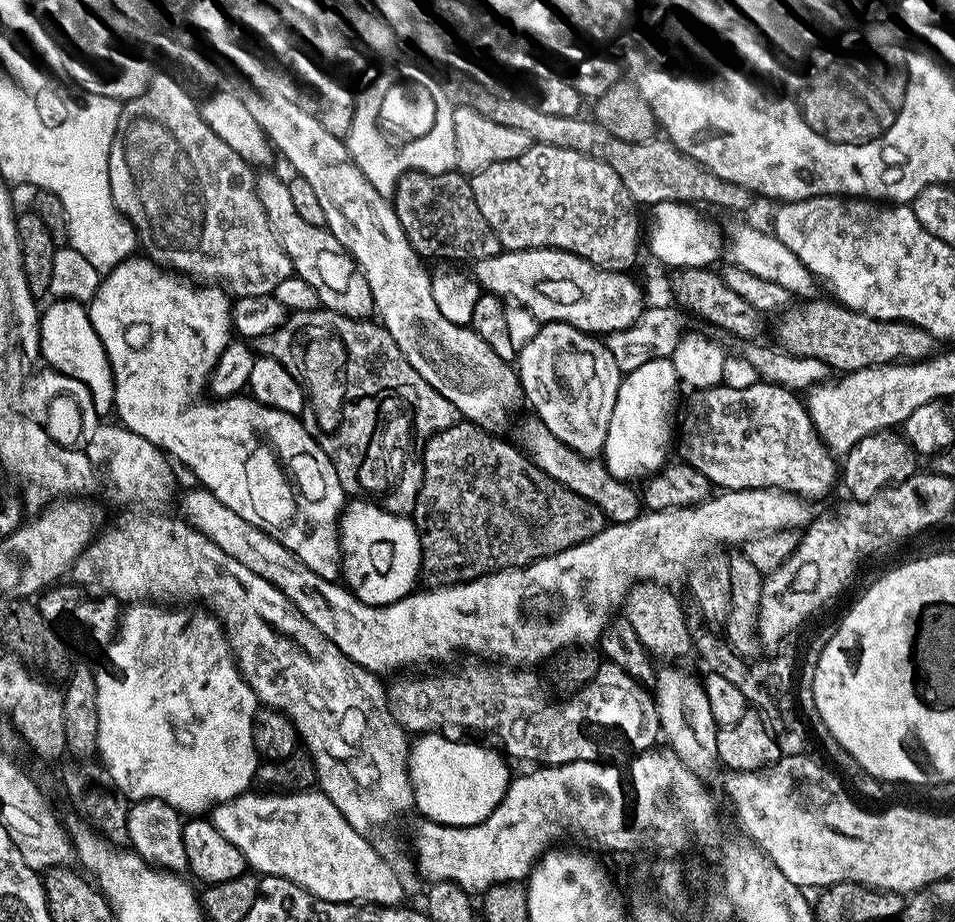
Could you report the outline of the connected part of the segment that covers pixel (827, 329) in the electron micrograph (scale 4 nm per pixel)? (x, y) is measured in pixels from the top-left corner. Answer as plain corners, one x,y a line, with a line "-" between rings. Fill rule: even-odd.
816,299
793,303
775,317
775,343
792,356
821,360
829,369
836,371
837,368
837,373
843,374
879,364
925,360
937,351
937,337
918,326
901,320
870,318
831,299

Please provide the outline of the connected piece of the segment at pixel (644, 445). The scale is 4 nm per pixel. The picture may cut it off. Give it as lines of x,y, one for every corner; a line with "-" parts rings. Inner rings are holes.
671,359
643,363
638,370
623,377
602,451
604,465
614,478
640,482
657,475
669,463
668,447
671,449
674,444
672,419
675,421
678,416
676,388
678,381

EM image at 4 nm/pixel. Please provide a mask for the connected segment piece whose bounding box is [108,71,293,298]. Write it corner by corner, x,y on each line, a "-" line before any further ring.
157,71
146,90
138,98
123,101
120,109
108,159
114,206
136,229
139,247
153,264
196,282
215,282
236,298
271,296
278,282
293,275
293,270
256,193
253,169
206,126
197,101
192,101
193,93
164,72

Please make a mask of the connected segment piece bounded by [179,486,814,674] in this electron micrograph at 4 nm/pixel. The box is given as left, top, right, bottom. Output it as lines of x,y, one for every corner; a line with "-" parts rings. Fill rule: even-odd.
193,486
193,488
181,498
179,515
187,520
189,526
195,528
201,536
205,536
206,539
212,541
212,543
222,549
223,552
230,554
238,562
242,562
242,566
246,566
246,570
254,570
254,574
266,578
266,582
270,582
275,588
282,590
282,594
286,594
286,598
290,598
290,602
294,602
294,606
298,606
298,610
302,610
302,614
306,614
307,620
314,625
314,630
326,634
326,638
330,638
330,642
334,642
334,646
338,646
338,650
342,650
342,654
346,654
346,658
350,658
355,664
362,666
366,670
377,674
385,674
384,672
396,672
399,668
412,668
415,664
436,664
439,660
450,659
456,651
473,652
473,654
476,655
473,657
491,658
493,661
503,662
508,666
540,666
536,664
550,659
551,656
557,655
557,657
559,657
565,650
575,649
577,646
592,646
599,641
600,637
604,634
604,629
608,627
610,621
613,619
614,613
612,613
612,611
614,611
619,604
621,607
621,605
625,603
630,591
628,576
632,579
632,582
659,582
665,586
672,586
675,585
674,582
680,575
681,579
681,577
689,571
694,557
701,551
699,548
702,547
703,544
710,543
711,540
716,543
713,544
716,546
724,546
720,544
743,546
756,536
767,536
769,532
787,532
789,530
803,529
814,516
814,513
812,513
813,505
805,500
803,496
796,496
793,492
778,492
775,488
747,488
746,490
738,490
737,492
724,490
716,495
702,500
699,504
690,508
671,508
670,510
662,510
661,512
645,511
638,518
630,521
629,524
609,523
594,538
590,538
570,550
562,550
553,556
535,560
533,564
528,564
524,568
507,568
501,572
491,572
488,576
480,576
476,580
468,580
465,584
432,586
429,587
429,592
413,590
393,604
367,604
359,600
343,583
337,582
336,580
327,580
318,574
314,574
314,570
310,570
297,556
290,554
290,550
286,550
277,540
270,538
262,530
258,530
258,526
250,526
250,522
246,522
246,518
240,517
239,514
234,514
234,510
230,510
230,506
222,506
222,502
218,502
218,498
214,498
214,494
210,494
202,487

